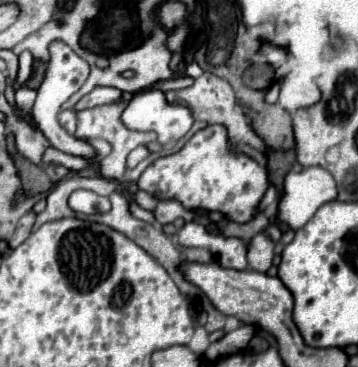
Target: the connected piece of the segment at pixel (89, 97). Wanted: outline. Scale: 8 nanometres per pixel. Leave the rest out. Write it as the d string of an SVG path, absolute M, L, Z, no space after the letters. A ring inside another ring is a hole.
M94 88L90 94L86 94L84 98L80 98L74 106L74 112L84 110L84 108L94 108L94 106L102 106L102 104L110 104L116 102L120 98L120 90L116 88Z

